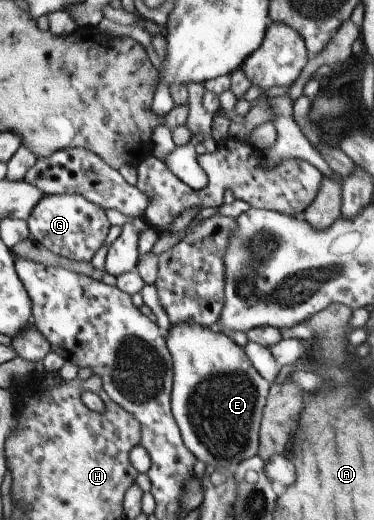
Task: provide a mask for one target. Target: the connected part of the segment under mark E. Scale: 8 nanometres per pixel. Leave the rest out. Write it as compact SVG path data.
M179 322L169 326L164 340L172 359L170 410L183 445L205 466L233 469L240 461L255 456L260 417L271 383L257 373L242 348L221 331L213 332L207 326Z

